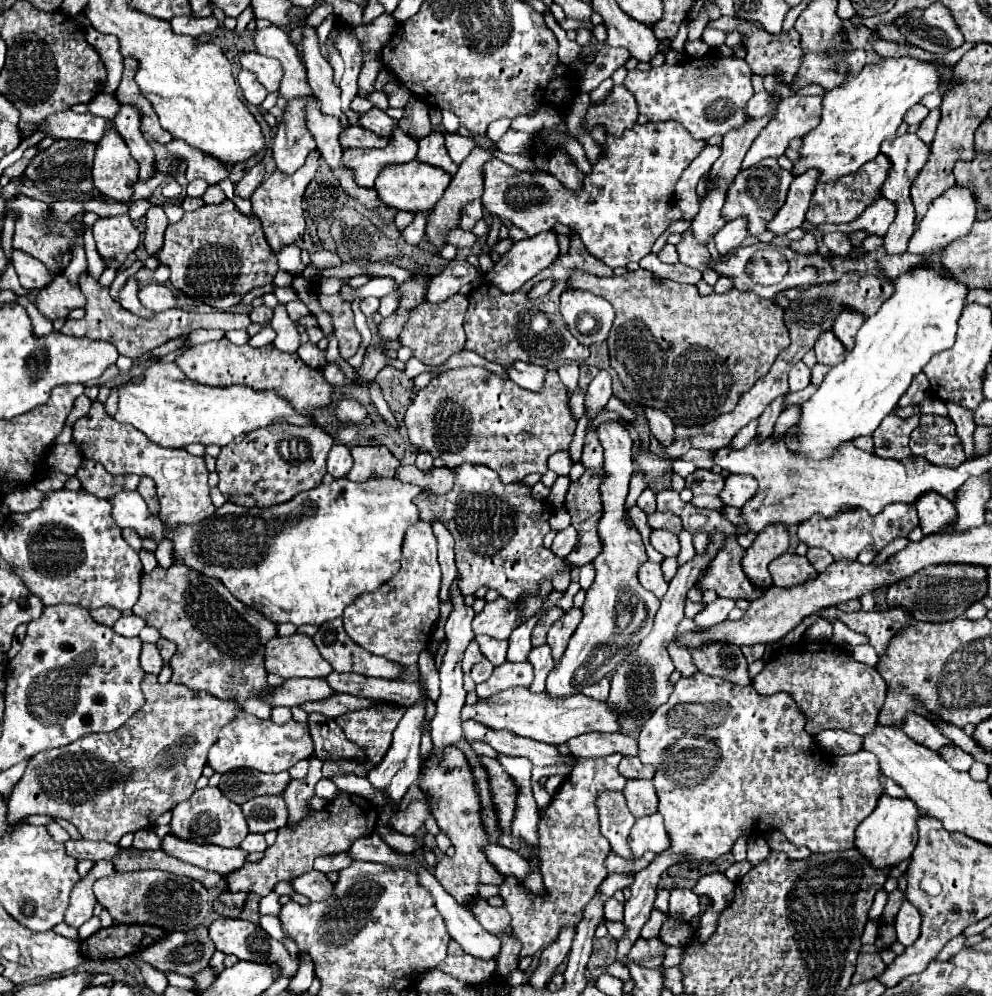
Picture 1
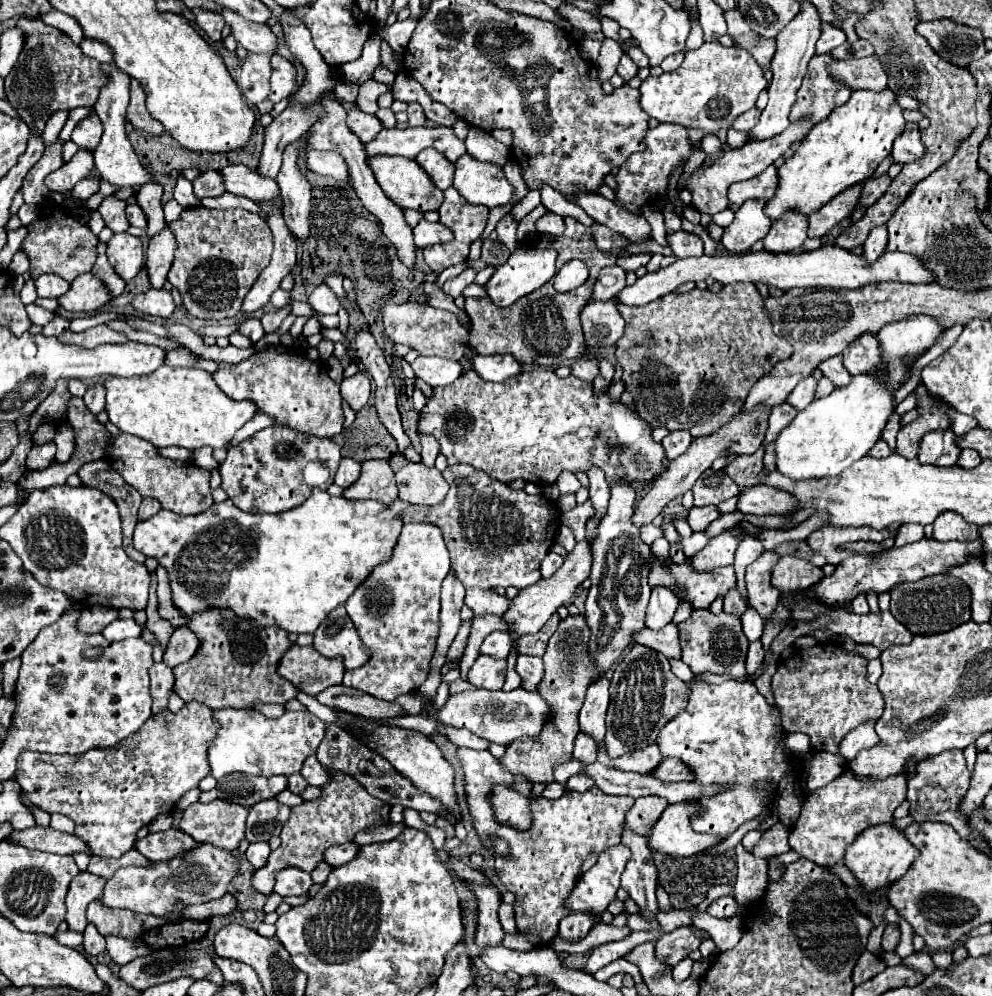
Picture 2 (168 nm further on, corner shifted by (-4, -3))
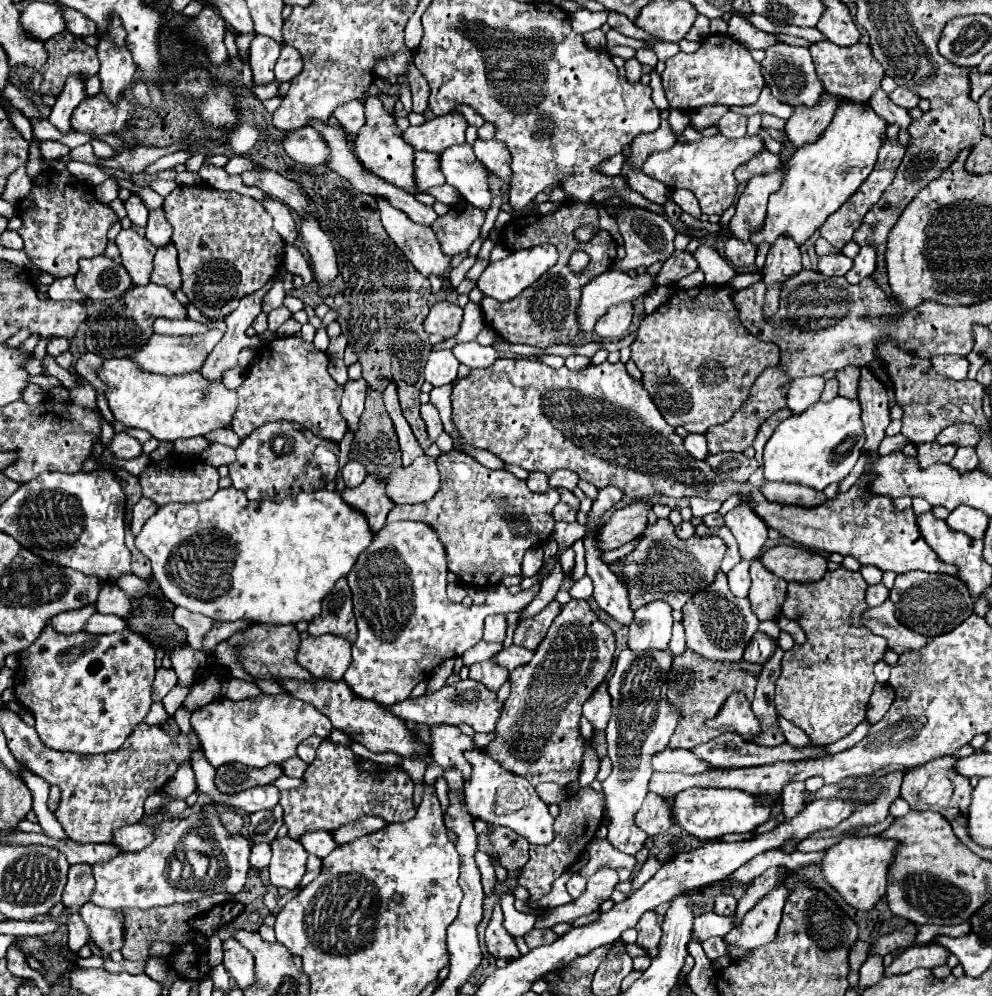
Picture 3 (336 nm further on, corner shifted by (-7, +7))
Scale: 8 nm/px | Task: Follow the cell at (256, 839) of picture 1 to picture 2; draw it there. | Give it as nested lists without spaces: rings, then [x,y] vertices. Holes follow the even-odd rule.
[[[252,843],[252,845],[248,847],[248,851],[246,851],[246,859],[248,859],[256,869],[260,869],[260,867],[266,865],[268,855],[270,855],[270,845],[268,845],[268,843]]]

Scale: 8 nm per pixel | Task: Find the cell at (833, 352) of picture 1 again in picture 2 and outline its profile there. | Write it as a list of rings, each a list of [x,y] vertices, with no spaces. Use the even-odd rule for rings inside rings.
[[[836,355],[836,357],[830,357],[826,361],[820,363],[820,371],[836,385],[846,385],[850,381],[850,373],[846,371],[846,367],[842,365],[842,355]]]

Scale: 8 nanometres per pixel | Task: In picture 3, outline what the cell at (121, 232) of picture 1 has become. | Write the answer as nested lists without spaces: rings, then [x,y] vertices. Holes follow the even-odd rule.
[[[123,229],[117,235],[115,243],[121,253],[121,263],[129,271],[133,285],[149,283],[153,271],[153,257],[157,251],[155,245],[149,245],[149,241],[133,229]]]

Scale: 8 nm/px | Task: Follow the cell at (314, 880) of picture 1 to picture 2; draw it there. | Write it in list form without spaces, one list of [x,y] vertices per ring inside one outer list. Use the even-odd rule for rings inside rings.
[[[288,867],[278,873],[274,891],[280,893],[282,897],[286,897],[286,895],[306,895],[308,897],[308,891],[312,885],[314,883],[310,879],[310,873],[296,869],[296,867]]]

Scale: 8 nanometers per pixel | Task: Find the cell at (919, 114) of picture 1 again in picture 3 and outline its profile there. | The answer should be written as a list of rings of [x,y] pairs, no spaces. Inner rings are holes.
[[[897,87],[889,97],[893,99],[895,105],[901,105],[901,107],[905,107],[905,109],[913,109],[913,107],[917,107],[917,103],[919,103],[919,97],[917,97],[913,91],[905,89],[905,87]]]

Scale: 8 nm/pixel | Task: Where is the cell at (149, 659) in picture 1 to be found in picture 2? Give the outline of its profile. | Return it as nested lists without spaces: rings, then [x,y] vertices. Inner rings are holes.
[[[154,663],[150,667],[150,693],[152,693],[152,711],[168,707],[168,693],[174,687],[174,673],[166,663]]]

